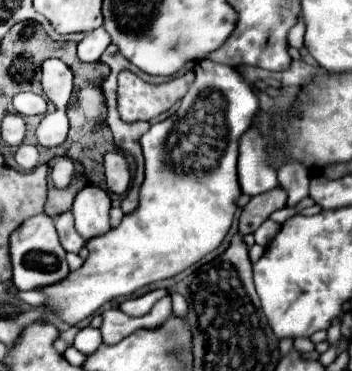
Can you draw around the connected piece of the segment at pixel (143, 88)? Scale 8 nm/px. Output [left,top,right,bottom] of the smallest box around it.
[117,71,193,121]

